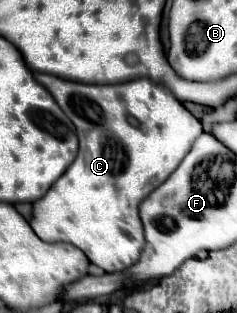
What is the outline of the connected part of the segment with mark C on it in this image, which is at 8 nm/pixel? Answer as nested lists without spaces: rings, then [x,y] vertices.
[[[34,73],[34,77],[54,95],[56,103],[74,123],[80,151],[54,187],[34,203],[30,225],[46,243],[62,241],[76,245],[84,251],[90,263],[102,267],[106,273],[128,269],[138,261],[144,247],[144,227],[138,217],[138,205],[180,165],[192,143],[204,133],[202,123],[178,99],[174,99],[166,87],[152,83],[150,79],[134,79],[120,85],[86,85],[46,73]]]

